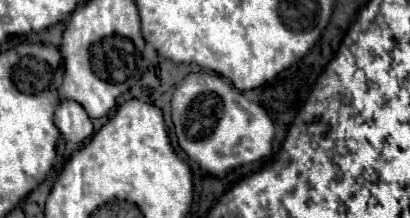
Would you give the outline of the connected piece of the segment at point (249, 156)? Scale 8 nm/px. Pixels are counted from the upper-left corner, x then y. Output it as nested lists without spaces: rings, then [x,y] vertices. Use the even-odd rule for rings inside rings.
[[[189,73],[171,99],[173,125],[179,147],[207,173],[219,175],[259,161],[271,153],[273,121],[258,103],[245,99],[225,77]]]

